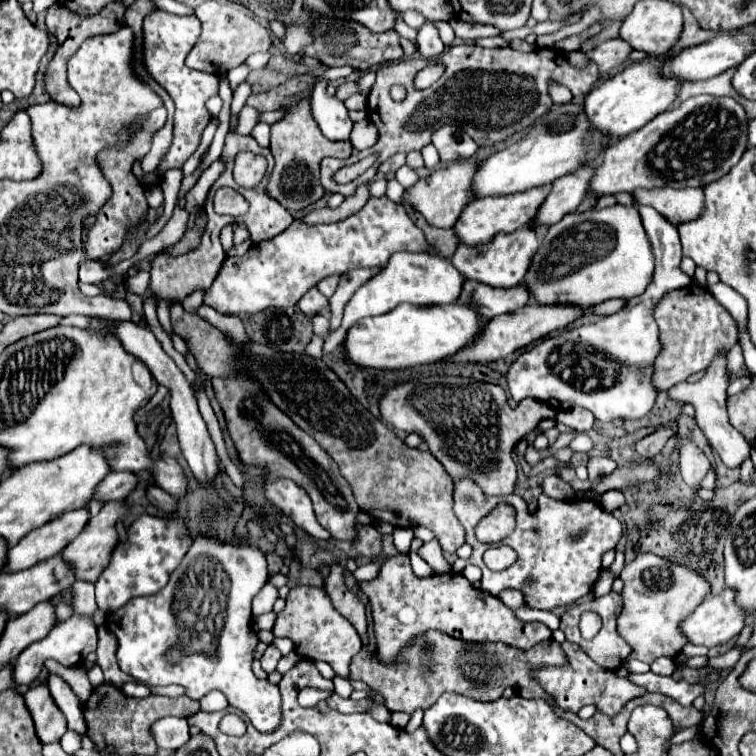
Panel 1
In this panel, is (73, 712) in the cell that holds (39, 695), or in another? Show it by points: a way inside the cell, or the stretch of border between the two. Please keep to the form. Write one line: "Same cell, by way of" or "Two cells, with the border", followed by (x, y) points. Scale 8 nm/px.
Two cells, with the border (46, 682), (54, 702), (64, 713), (67, 720), (67, 729)

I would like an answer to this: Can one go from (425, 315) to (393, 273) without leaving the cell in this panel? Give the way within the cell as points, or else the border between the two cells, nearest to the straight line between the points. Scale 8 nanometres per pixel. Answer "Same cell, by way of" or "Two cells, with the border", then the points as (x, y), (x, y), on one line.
Two cells, with the border (344, 340), (346, 332), (358, 320), (368, 316), (379, 316), (391, 312), (401, 303), (420, 306), (457, 303)

